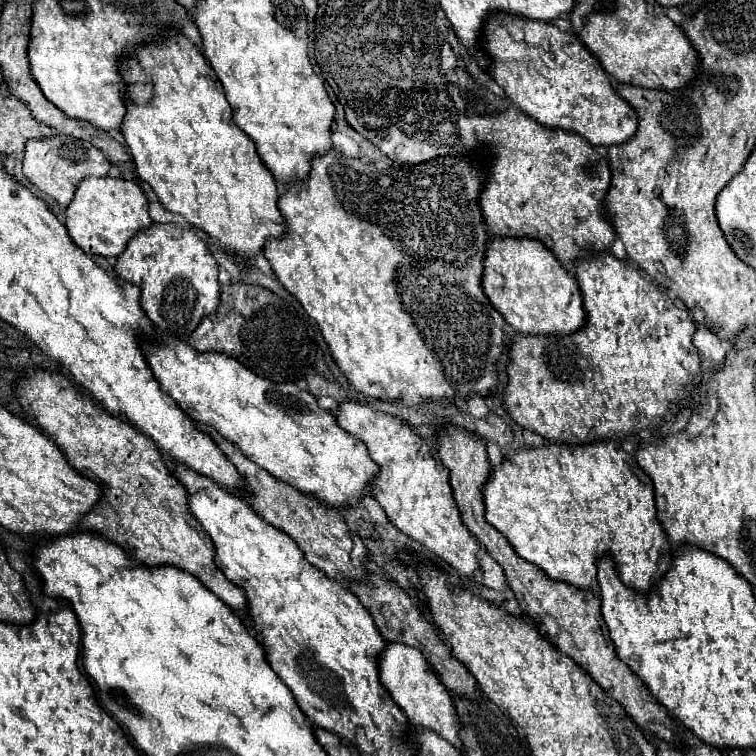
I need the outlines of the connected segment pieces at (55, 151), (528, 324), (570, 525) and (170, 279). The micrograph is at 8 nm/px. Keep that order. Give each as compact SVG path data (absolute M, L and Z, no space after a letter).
M55 134L47 140L29 140L25 146L23 174L45 194L49 194L59 206L67 208L73 200L77 184L87 176L105 176L111 168L111 162L105 158L101 150L97 150L91 142L77 140L73 136Z
M491 236L489 250L485 250L485 274L481 278L481 286L489 302L493 302L495 310L501 312L505 322L521 334L573 334L585 322L581 290L575 276L563 270L561 262L557 262L553 252L547 252L547 246L543 242L531 238Z
M597 440L597 442L591 442L591 444L581 444L581 446L573 446L573 444L543 444L539 448L521 448L517 450L511 458L503 460L499 466L495 466L489 474L489 480L485 482L483 486L483 500L485 500L485 520L495 526L509 542L511 546L515 548L515 552L525 558L527 562L539 566L549 578L553 580L563 580L567 584L573 584L577 588L583 588L583 590L589 590L593 588L593 584L597 584L597 556L603 556L603 554L611 554L615 564L617 564L617 570L619 570L619 576L621 580L633 588L633 590L639 590L639 592L645 592L647 588L651 588L653 584L657 584L663 574L669 570L671 566L671 552L669 552L669 544L667 544L667 534L663 530L663 526L659 524L657 516L655 516L655 500L653 500L653 482L651 478L637 466L635 458L631 454L627 454L625 450L621 450L621 444L617 440Z
M151 224L137 232L123 254L117 256L115 272L121 280L127 280L141 288L141 308L159 328L159 338L169 342L185 340L199 326L203 316L217 310L219 282L217 262L211 256L203 240L191 230L175 224Z

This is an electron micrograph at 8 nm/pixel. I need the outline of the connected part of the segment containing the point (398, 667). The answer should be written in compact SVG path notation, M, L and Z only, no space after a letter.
M385 642L385 650L379 654L379 680L389 690L391 698L403 710L403 714L409 718L413 726L435 730L441 738L451 742L455 748L463 750L463 744L457 738L457 730L461 726L457 724L449 692L417 648L401 646L401 642Z

